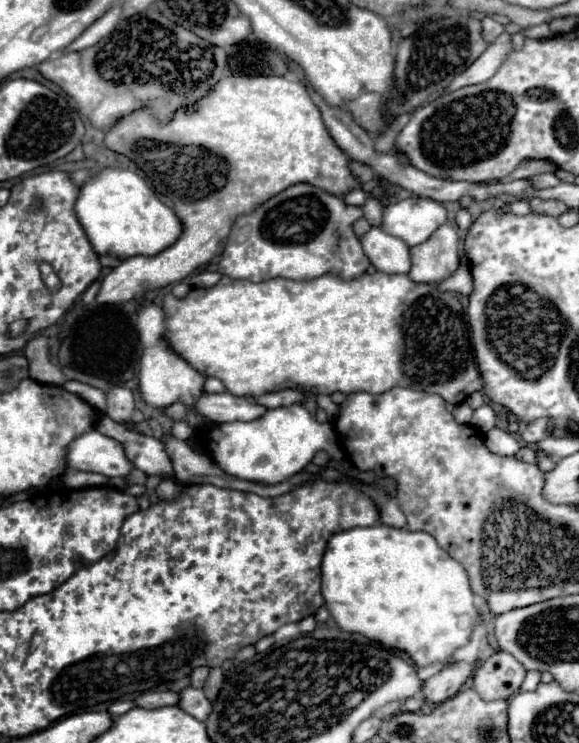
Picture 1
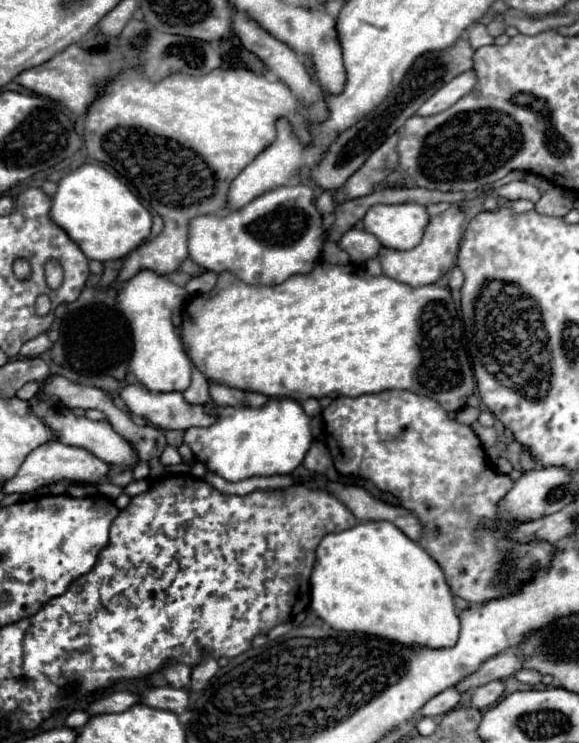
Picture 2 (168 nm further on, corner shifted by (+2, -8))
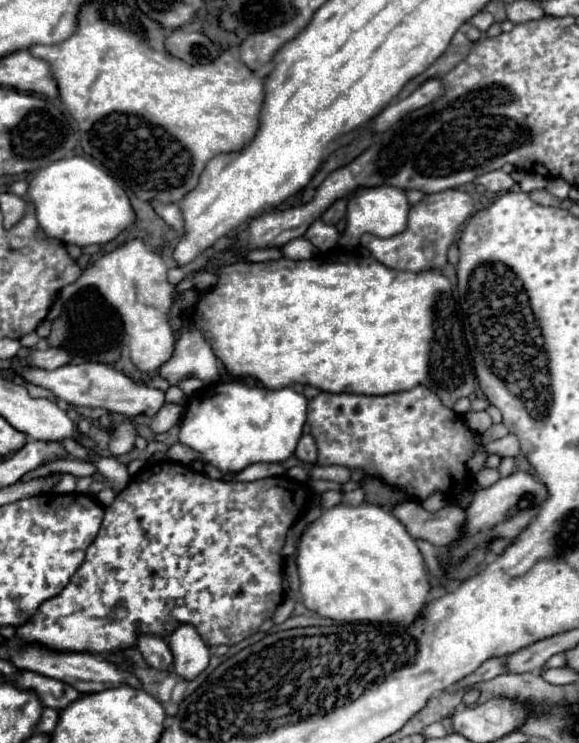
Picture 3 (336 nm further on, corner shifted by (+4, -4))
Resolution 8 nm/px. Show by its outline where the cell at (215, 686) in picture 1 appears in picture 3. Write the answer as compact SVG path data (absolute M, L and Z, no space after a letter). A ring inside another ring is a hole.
M180 624L174 632L170 632L168 646L174 656L172 668L178 676L192 680L208 666L210 650L192 624Z

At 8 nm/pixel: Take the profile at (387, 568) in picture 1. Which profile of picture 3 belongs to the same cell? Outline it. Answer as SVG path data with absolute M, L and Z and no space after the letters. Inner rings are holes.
M336 504L326 508L320 518L310 522L298 544L296 568L300 576L300 594L308 610L336 622L414 622L430 596L428 570L414 538L392 512L376 504Z

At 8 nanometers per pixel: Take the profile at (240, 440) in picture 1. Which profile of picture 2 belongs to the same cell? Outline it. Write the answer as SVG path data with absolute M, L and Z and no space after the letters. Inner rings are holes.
M284 398L270 400L262 408L220 408L220 420L208 428L188 428L184 442L190 446L194 456L202 460L210 472L240 482L252 476L276 476L294 472L310 444L310 418L302 410L300 402Z

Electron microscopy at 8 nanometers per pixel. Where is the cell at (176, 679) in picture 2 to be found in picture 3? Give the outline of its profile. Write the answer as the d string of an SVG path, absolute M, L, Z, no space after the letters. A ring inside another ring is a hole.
M138 634L136 648L142 652L144 660L158 670L168 670L172 666L172 654L162 636L154 634Z

